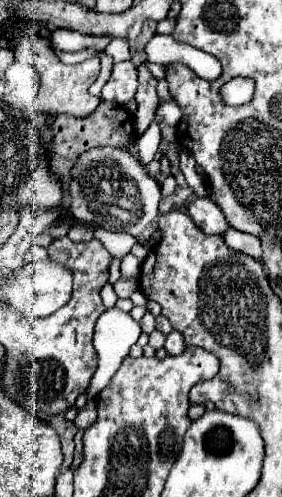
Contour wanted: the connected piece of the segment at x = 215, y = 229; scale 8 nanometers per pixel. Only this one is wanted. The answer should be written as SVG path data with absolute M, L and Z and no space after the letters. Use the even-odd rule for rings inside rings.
M196 197L194 201L188 203L188 213L192 221L206 233L206 235L222 235L226 231L228 223L226 217L222 215L220 207L208 197Z

